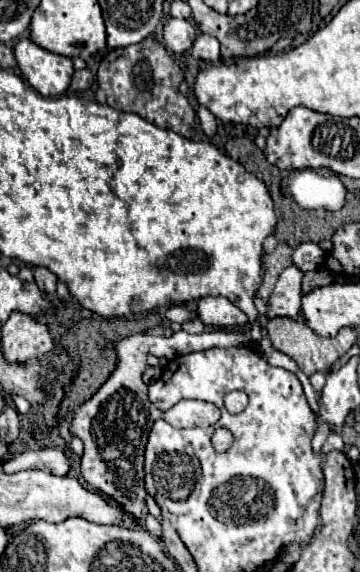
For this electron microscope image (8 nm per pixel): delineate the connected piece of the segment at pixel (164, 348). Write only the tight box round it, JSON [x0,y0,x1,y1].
[71,318,261,524]

